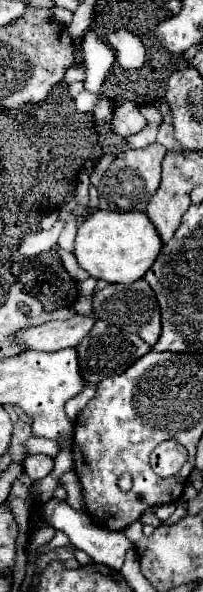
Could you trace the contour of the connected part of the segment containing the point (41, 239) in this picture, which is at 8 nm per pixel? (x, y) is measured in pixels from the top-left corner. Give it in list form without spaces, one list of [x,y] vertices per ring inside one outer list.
[[[58,220],[56,226],[50,228],[50,230],[38,230],[38,232],[28,231],[20,238],[18,248],[26,256],[38,256],[42,252],[48,252],[58,242],[60,230],[62,230],[62,222]]]

